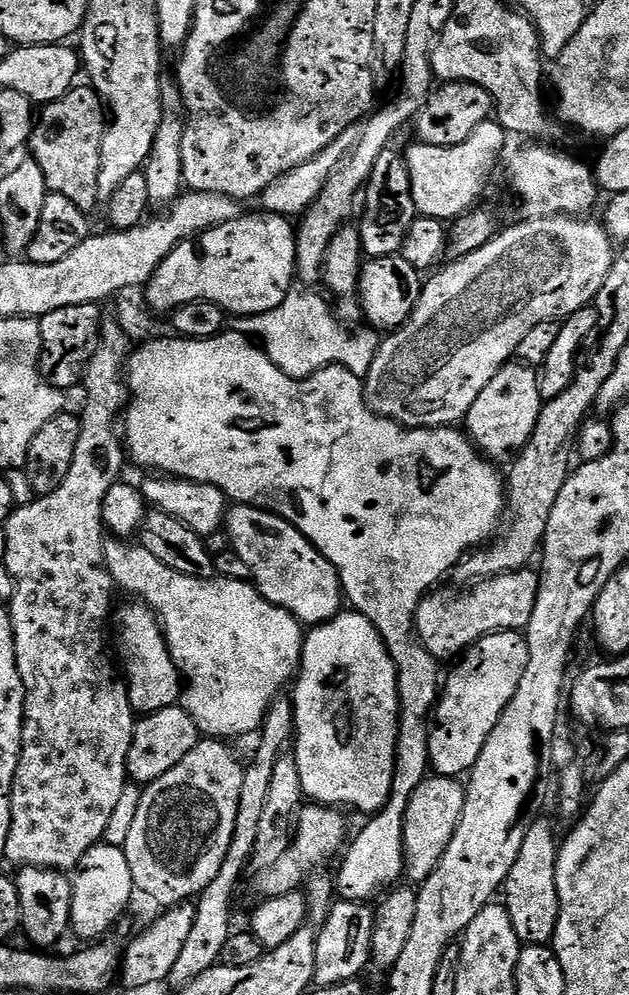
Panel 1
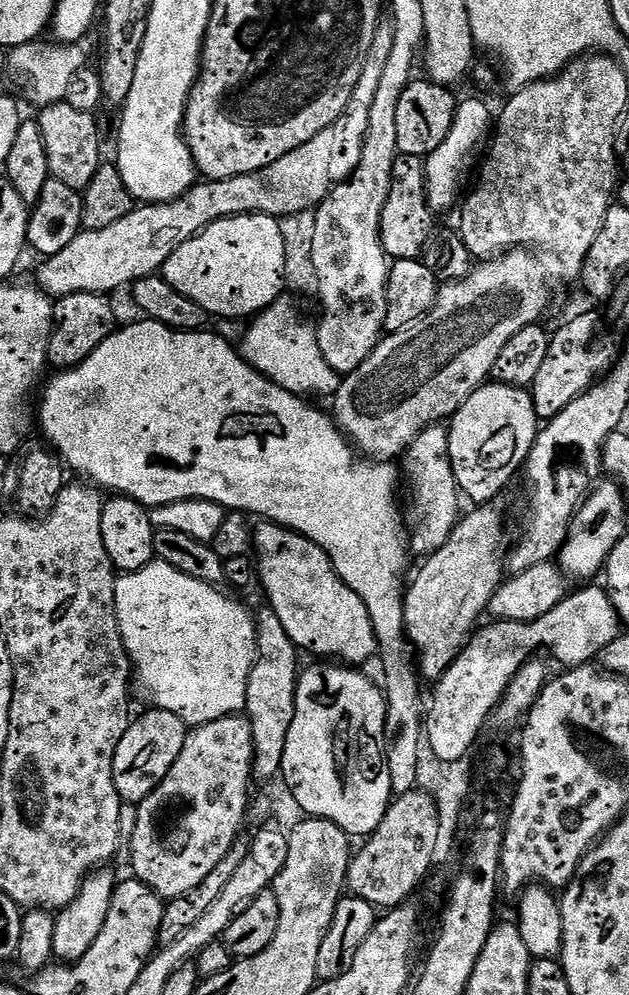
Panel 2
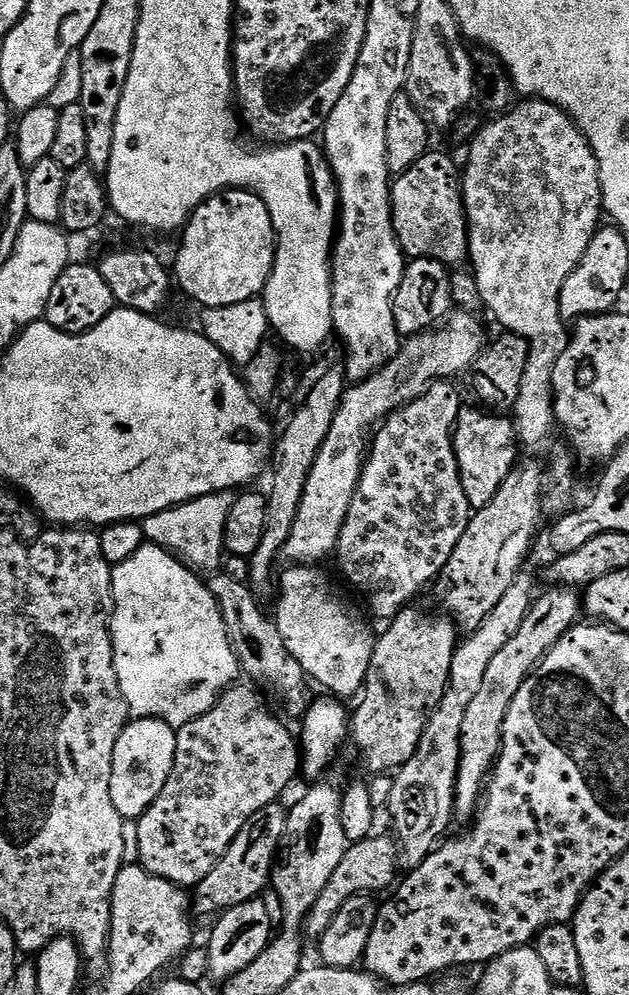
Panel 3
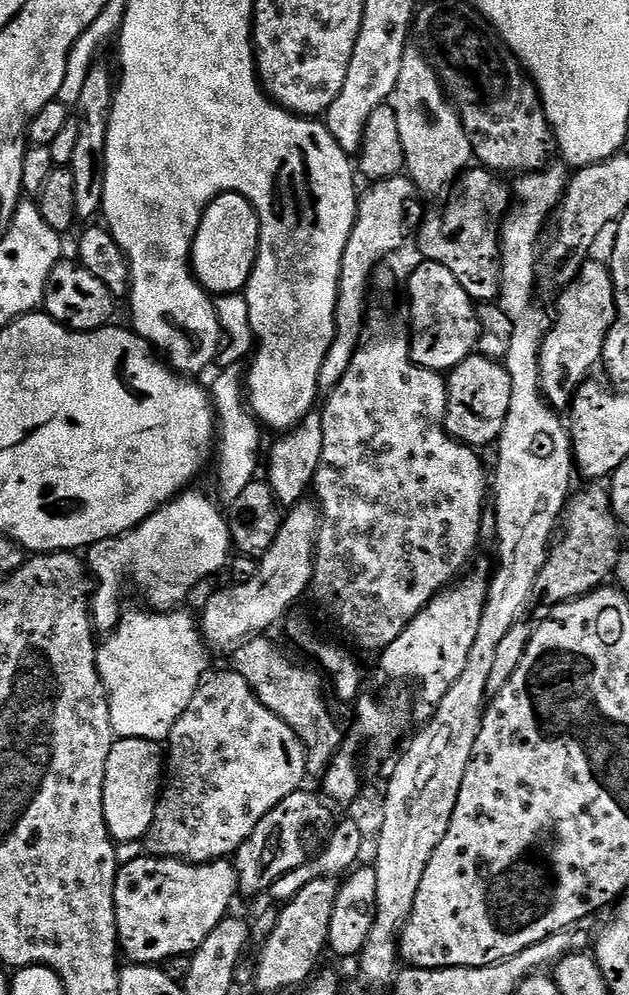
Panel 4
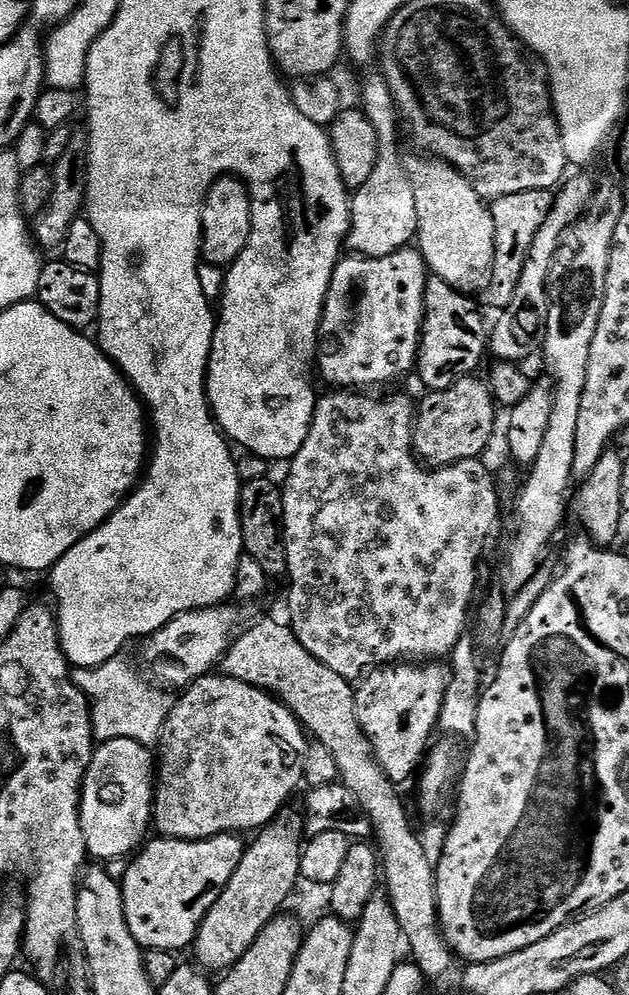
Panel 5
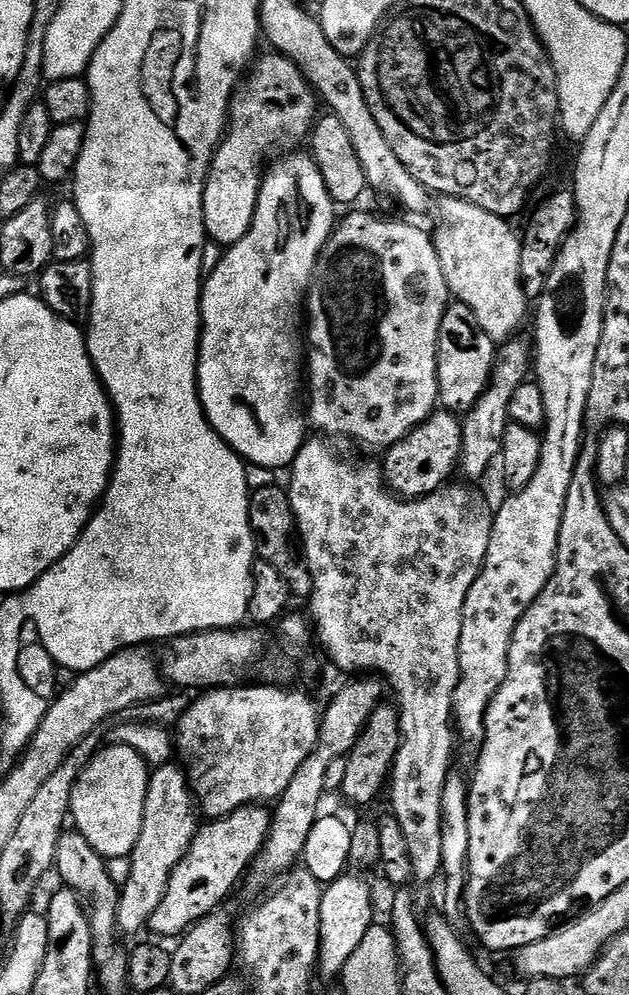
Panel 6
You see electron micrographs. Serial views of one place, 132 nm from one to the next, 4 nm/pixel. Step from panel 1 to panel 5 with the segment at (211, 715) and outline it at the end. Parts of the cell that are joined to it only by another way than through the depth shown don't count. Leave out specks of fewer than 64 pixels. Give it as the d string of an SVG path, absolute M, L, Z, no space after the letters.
M124 659L107 660L97 668L75 669L76 684L90 701L93 737L100 742L130 738L139 744L159 745L160 731L170 707L169 693L163 687L149 682L143 675L140 677L135 666Z

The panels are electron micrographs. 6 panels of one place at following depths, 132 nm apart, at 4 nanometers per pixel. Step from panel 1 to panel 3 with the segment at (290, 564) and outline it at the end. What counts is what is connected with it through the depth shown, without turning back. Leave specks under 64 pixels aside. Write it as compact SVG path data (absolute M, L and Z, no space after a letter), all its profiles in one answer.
M288 566L278 580L274 619L286 642L286 650L302 666L309 681L321 684L336 698L361 695L372 665L377 637L364 621L365 613L344 601L344 596L316 566Z

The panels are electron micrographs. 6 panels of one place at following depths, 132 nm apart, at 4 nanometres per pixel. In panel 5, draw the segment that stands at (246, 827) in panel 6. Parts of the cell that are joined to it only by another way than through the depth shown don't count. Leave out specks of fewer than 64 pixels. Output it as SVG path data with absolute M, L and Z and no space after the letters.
M230 832L209 840L155 839L149 839L127 861L128 869L120 880L126 926L130 926L130 934L134 934L141 949L179 953L180 948L195 941L210 906L218 902L238 862L242 862L246 844Z

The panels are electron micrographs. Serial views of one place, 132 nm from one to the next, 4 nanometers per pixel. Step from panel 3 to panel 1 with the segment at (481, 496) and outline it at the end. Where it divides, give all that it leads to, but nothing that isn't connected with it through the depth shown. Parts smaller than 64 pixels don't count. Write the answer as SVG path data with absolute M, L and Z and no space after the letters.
M509 362L498 370L498 374L494 374L494 378L490 378L486 390L478 394L478 402L470 406L466 417L467 435L477 449L483 450L493 461L500 462L503 456L511 457L527 446L530 434L534 434L541 407L537 369L523 362Z

